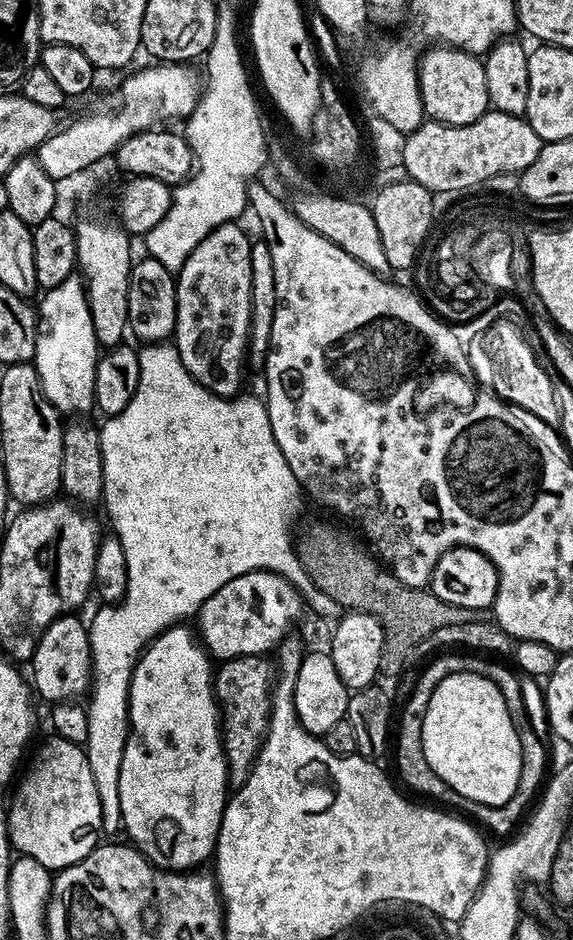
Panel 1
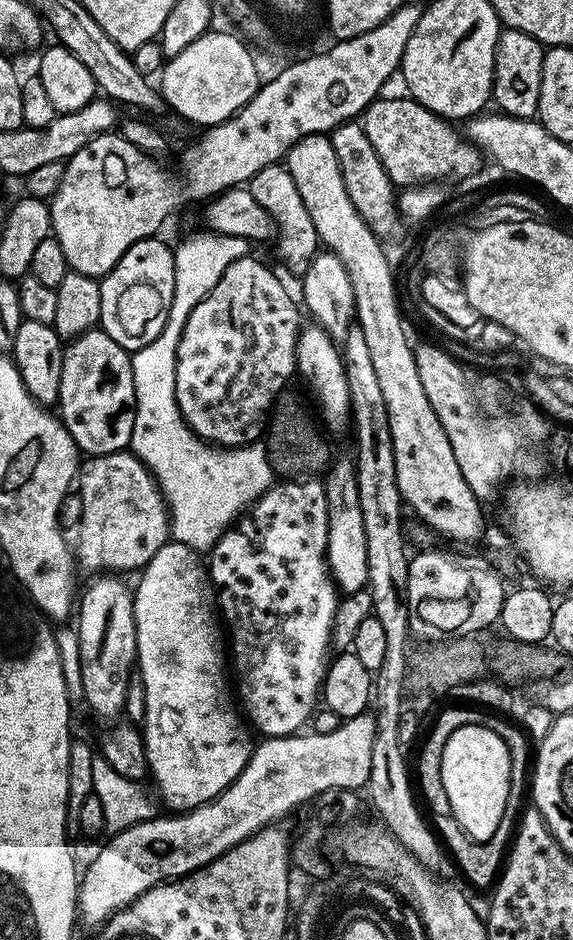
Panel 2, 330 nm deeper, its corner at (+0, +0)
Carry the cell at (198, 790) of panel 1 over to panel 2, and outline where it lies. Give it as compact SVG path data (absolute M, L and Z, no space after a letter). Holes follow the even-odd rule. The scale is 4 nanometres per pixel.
M164 544L143 568L142 586L139 586L132 602L136 619L138 675L145 684L142 735L148 771L161 798L172 810L197 808L222 794L222 790L226 790L226 786L242 774L254 747L254 740L248 737L249 729L242 723L241 713L234 703L229 681L228 684L224 681L226 648L218 623L218 605L207 567L200 556L197 549L185 544Z

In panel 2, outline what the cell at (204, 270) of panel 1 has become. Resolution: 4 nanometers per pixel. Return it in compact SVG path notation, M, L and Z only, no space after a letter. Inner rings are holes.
M249 254L230 262L218 286L190 310L176 351L176 401L189 430L201 440L226 448L255 444L265 435L268 417L291 376L297 375L296 343L302 321L288 288Z

